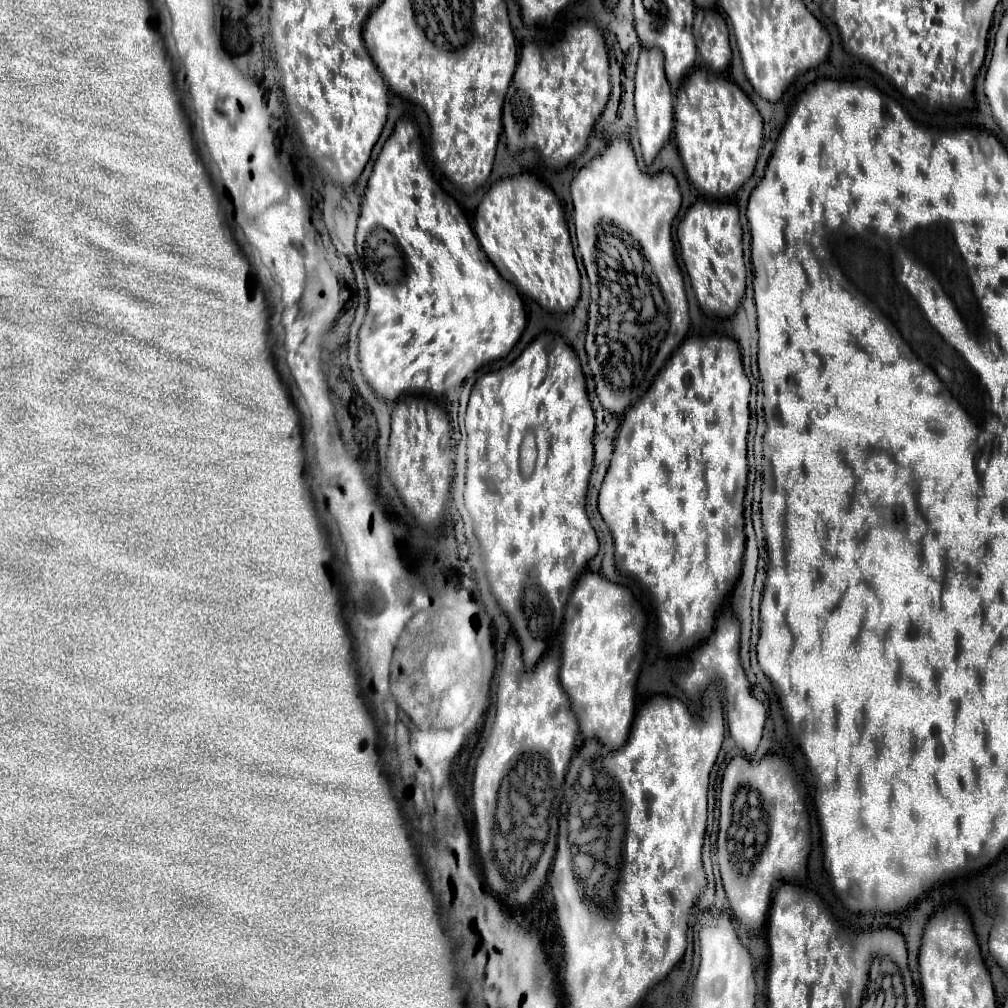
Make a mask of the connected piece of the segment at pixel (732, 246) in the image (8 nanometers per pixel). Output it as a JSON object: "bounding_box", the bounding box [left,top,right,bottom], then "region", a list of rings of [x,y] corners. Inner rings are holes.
{"bounding_box":[676,201,746,317],"region":[[[700,201],[684,215],[676,229],[680,257],[684,269],[690,277],[696,301],[700,309],[708,315],[730,317],[744,295],[746,289],[746,267],[742,257],[742,227],[738,221],[738,207],[732,203]]]}

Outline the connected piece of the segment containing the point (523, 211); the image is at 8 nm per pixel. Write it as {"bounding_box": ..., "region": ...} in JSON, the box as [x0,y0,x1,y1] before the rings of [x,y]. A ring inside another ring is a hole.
{"bounding_box":[473,173,580,313],"region":[[[522,173],[512,179],[496,181],[488,193],[484,195],[482,203],[476,209],[476,221],[473,224],[474,233],[488,255],[488,259],[494,263],[498,273],[514,285],[522,295],[534,299],[542,309],[550,313],[568,313],[574,309],[578,297],[580,297],[580,271],[574,259],[570,233],[564,221],[564,213],[560,207],[560,201],[556,199],[554,191],[542,185],[536,177]]]}

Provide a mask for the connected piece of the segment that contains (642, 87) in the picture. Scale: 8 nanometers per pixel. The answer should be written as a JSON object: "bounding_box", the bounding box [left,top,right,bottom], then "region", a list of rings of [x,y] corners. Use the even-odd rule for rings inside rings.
{"bounding_box":[636,51,674,165],"region":[[[640,51],[636,71],[636,121],[642,159],[646,165],[650,165],[670,139],[674,127],[674,97],[664,75],[664,55],[660,55],[660,51]]]}

